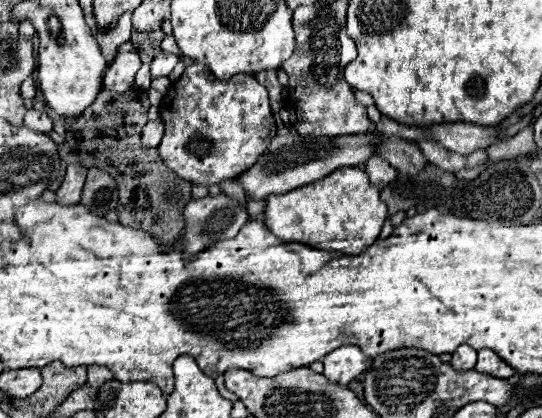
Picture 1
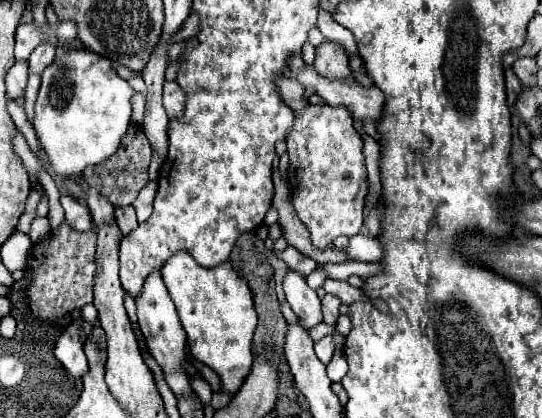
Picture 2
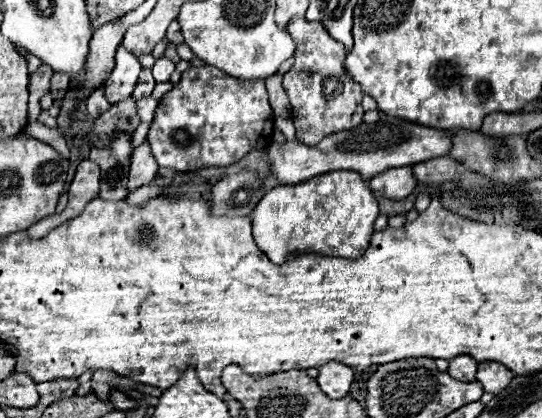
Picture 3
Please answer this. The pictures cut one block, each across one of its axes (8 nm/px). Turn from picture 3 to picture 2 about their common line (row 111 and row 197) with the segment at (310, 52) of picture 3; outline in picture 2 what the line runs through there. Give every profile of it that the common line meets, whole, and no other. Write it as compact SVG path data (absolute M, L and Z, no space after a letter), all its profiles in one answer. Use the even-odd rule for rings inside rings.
M308 104L294 112L294 124L286 136L292 186L292 204L310 232L314 248L326 248L336 236L354 236L362 230L364 196L368 192L362 140L352 126L352 116L344 106Z

